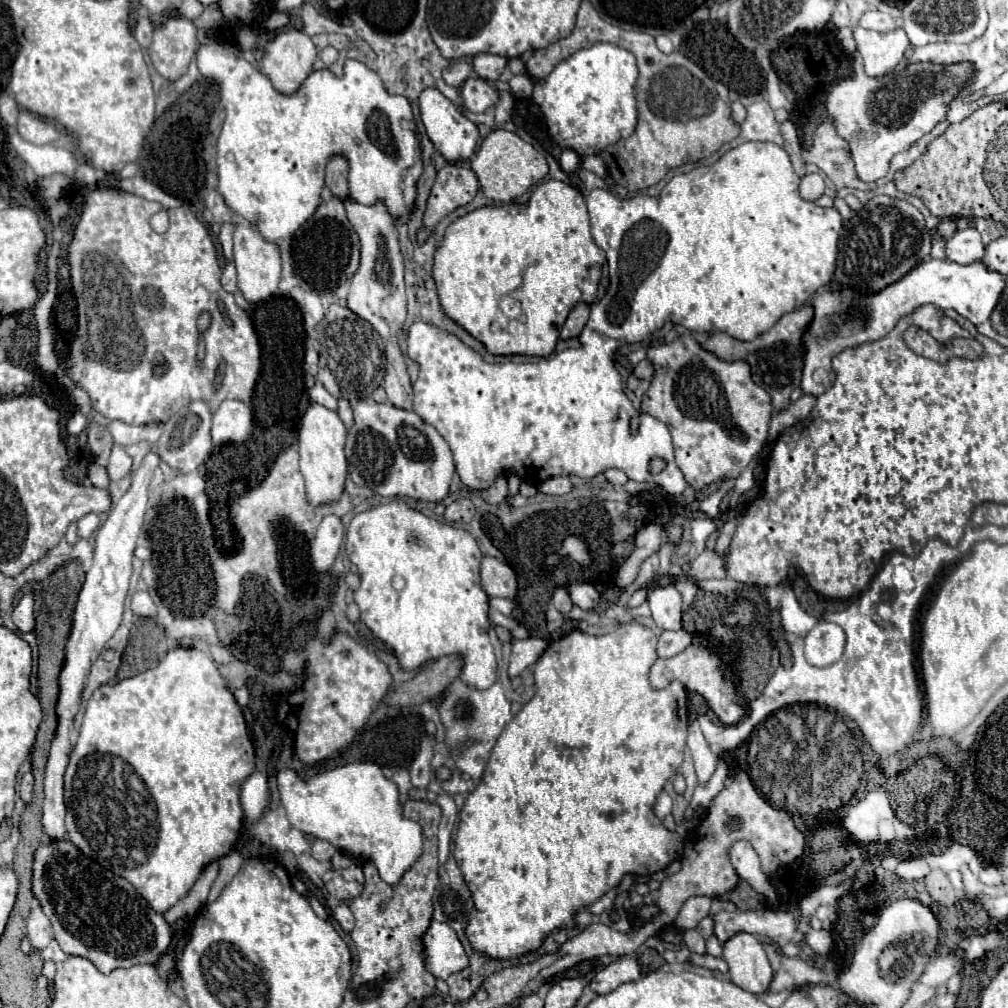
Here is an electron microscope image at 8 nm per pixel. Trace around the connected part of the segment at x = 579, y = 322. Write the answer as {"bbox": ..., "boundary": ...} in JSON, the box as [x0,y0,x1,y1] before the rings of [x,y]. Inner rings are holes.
{"bbox":[560,303,590,339],"boundary":[[[576,303],[574,309],[570,311],[562,331],[560,331],[560,339],[570,339],[570,337],[578,337],[580,331],[584,329],[586,321],[590,315],[590,305],[588,303]]]}

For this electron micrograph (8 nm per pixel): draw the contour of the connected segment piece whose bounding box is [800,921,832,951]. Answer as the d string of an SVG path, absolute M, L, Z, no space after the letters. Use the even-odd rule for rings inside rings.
M800 921L800 929L806 933L806 943L814 951L830 951L832 947L832 935L830 933L816 933L808 923Z

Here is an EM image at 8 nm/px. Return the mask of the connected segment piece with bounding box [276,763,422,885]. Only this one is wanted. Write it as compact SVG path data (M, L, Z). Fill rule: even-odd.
M376 763L342 765L342 767L332 769L332 771L318 773L310 781L300 781L296 771L282 769L282 771L278 771L276 781L278 781L278 791L280 791L282 805L286 809L288 821L296 829L300 829L306 835L326 839L326 841L330 841L332 845L336 845L338 849L346 851L348 855L352 855L356 859L364 859L364 861L374 859L374 863L380 871L380 877L388 885L398 885L404 871L420 857L422 829L420 829L418 823L414 823L414 821L410 821L402 815L402 805L398 803L396 785L382 775L382 769Z

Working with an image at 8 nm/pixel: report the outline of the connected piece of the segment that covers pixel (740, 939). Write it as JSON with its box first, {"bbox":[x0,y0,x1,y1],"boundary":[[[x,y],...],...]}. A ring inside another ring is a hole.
{"bbox":[724,933,772,995],"boundary":[[[738,933],[734,935],[730,941],[724,943],[724,961],[728,963],[730,967],[730,977],[732,981],[742,987],[744,991],[748,993],[754,993],[754,995],[762,995],[768,991],[770,983],[772,983],[772,967],[768,963],[768,957],[764,953],[764,947],[760,945],[758,937],[756,935],[750,935],[750,933]]]}

